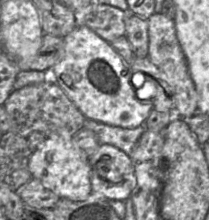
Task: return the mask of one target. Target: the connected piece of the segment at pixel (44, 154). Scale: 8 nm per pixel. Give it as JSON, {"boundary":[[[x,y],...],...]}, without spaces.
{"boundary":[[[58,134],[46,136],[45,141],[33,150],[29,158],[29,171],[32,178],[39,180],[59,198],[72,201],[87,199],[93,192],[90,181],[89,158],[73,145],[71,138],[63,138]]]}

